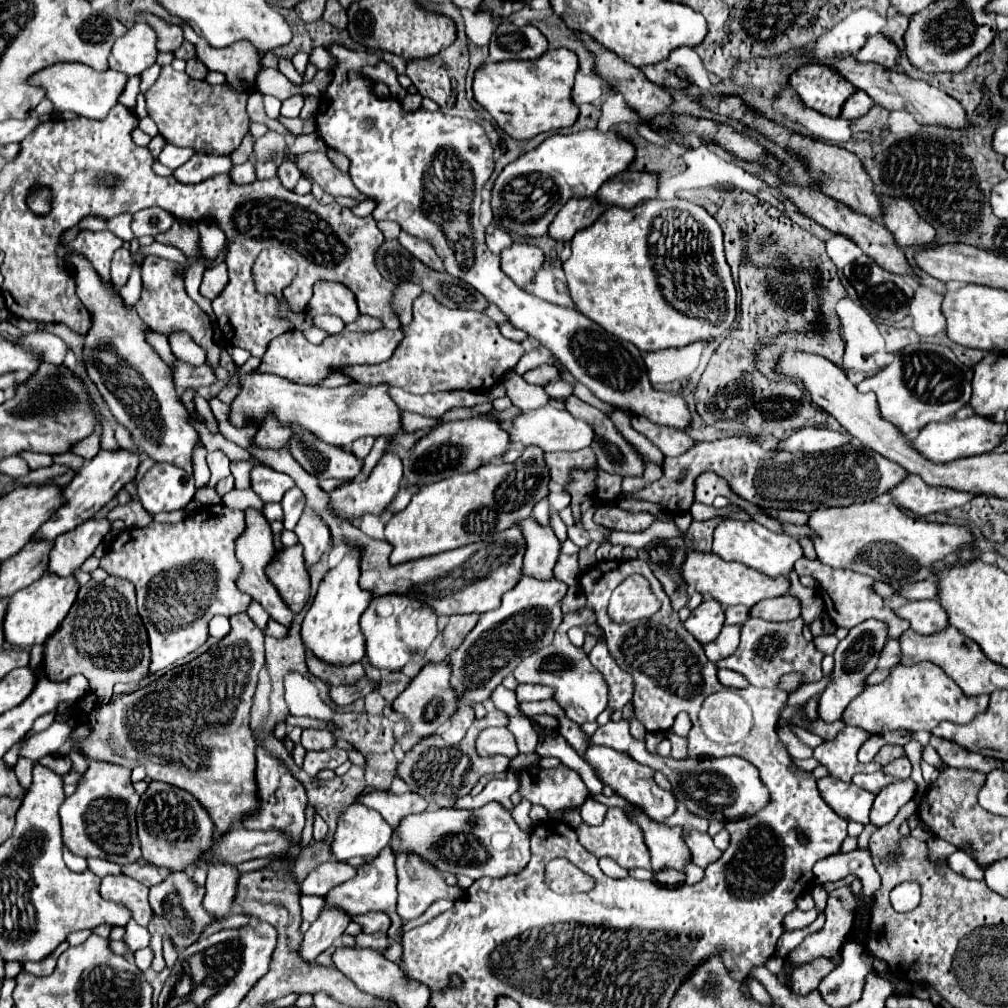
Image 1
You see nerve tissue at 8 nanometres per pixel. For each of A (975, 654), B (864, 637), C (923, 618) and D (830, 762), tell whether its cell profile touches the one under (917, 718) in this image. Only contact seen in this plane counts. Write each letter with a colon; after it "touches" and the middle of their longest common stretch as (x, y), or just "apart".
A: touches (947, 675)
B: touches (852, 699)
C: apart
D: touches (860, 728)

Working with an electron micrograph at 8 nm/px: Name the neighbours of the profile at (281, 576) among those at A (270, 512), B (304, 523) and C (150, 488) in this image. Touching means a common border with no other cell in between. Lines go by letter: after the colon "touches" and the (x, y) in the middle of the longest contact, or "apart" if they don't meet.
A: apart
B: touches (302, 554)
C: apart

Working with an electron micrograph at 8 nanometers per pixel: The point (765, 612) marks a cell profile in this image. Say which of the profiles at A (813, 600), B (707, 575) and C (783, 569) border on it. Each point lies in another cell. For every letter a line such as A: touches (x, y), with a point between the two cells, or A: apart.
A: touches (799, 599)
B: touches (767, 598)
C: apart

